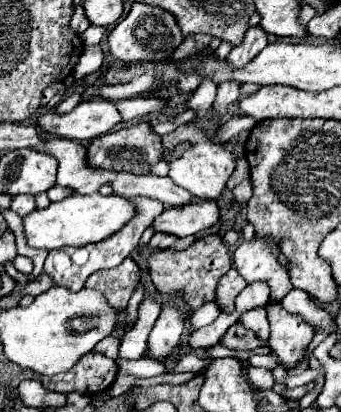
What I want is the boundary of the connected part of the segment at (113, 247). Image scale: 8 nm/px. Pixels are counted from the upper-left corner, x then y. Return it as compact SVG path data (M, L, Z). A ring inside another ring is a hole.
M134 197L132 199L136 205L138 205L138 217L134 217L134 221L130 221L130 225L126 225L126 229L118 231L114 237L102 241L102 243L92 243L92 245L84 245L84 247L64 247L64 249L56 249L56 251L50 251L48 257L46 257L46 265L44 265L44 273L52 275L56 285L62 285L62 287L68 287L70 291L80 291L84 287L84 281L100 271L100 269L112 269L116 265L120 265L130 253L132 249L138 245L144 229L148 229L152 225L152 221L164 211L162 203L160 201L154 201L154 199L146 199L146 197Z

